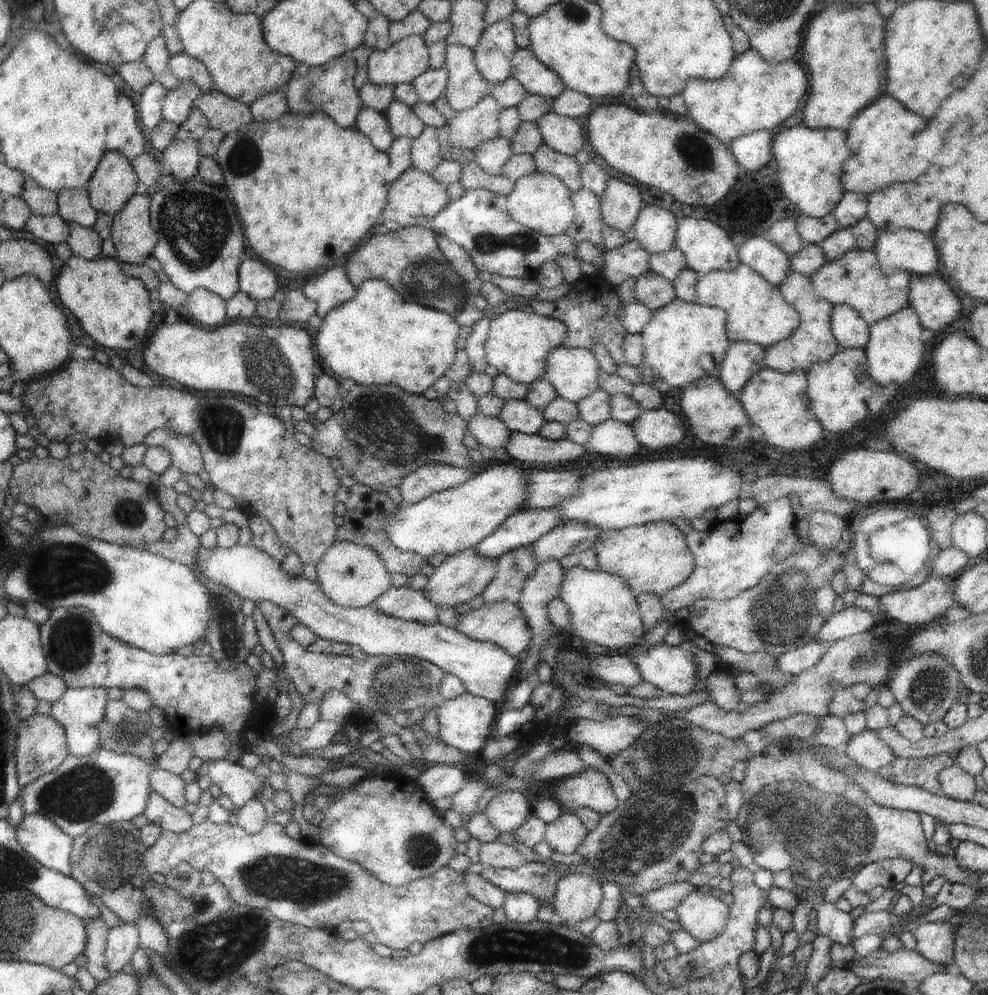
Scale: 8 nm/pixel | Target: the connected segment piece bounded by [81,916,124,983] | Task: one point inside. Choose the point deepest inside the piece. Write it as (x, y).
(99, 930)

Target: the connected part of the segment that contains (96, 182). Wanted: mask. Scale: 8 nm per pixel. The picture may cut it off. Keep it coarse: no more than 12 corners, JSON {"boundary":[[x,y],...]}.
{"boundary":[[123,152],[102,156],[86,184],[95,210],[115,215],[136,192]]}

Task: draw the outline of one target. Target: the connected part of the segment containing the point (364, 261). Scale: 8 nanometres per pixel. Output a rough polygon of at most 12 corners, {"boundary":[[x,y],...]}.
{"boundary":[[430,226],[375,233],[348,256],[357,288],[453,314],[463,278]]}

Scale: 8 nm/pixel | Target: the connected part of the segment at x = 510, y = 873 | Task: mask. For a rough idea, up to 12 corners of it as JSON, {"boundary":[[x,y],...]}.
{"boundary":[[544,863],[517,869],[483,865],[479,875],[504,892],[549,903],[560,880]]}

